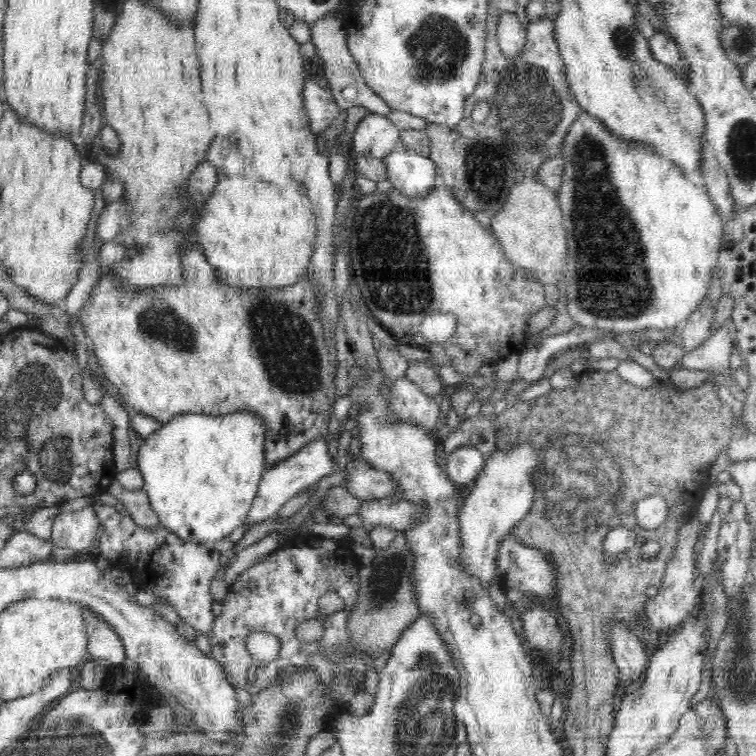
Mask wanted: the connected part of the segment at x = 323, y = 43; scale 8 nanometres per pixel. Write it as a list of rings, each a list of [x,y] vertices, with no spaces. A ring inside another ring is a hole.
[[[332,13],[320,18],[318,22],[310,24],[311,42],[315,46],[316,54],[323,60],[324,74],[327,84],[330,85],[335,103],[340,110],[348,110],[352,106],[368,108],[371,114],[388,117],[394,108],[390,107],[383,98],[380,98],[365,82],[357,62],[351,57],[347,47],[347,34],[344,29],[343,18],[334,17]]]

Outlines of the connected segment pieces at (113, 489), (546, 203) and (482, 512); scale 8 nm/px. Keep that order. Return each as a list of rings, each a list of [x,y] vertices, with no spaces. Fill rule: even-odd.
[[[114,478],[107,492],[110,493],[110,495],[114,495],[114,497],[124,505],[124,512],[130,515],[138,526],[149,528],[149,530],[161,526],[160,519],[158,519],[154,509],[152,509],[148,494],[144,490],[126,491],[116,481],[116,478]]]
[[[522,176],[510,190],[507,204],[492,218],[494,236],[500,241],[502,251],[508,262],[524,269],[530,281],[536,281],[540,285],[556,285],[560,283],[565,274],[567,261],[567,235],[557,194],[547,186],[541,184],[535,176]]]
[[[524,442],[512,450],[497,450],[492,458],[486,458],[484,468],[476,478],[475,485],[463,491],[462,508],[459,512],[462,552],[460,559],[470,575],[482,581],[486,589],[496,572],[498,543],[512,528],[522,521],[532,506],[535,488],[531,474],[536,468],[537,454],[529,442]]]

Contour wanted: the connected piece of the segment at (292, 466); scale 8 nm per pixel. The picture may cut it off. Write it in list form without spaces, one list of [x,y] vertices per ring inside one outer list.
[[[318,438],[297,450],[292,456],[276,463],[272,467],[265,469],[263,477],[260,479],[258,494],[252,501],[252,506],[246,515],[243,526],[248,524],[257,525],[262,521],[274,517],[278,510],[299,491],[318,483],[320,478],[340,469],[342,464],[334,463],[334,459],[328,453],[326,438]]]

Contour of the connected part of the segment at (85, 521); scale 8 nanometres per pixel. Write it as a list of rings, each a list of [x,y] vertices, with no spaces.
[[[93,505],[77,511],[62,512],[54,518],[50,541],[60,555],[75,551],[87,552],[93,549],[98,526],[100,521]]]

